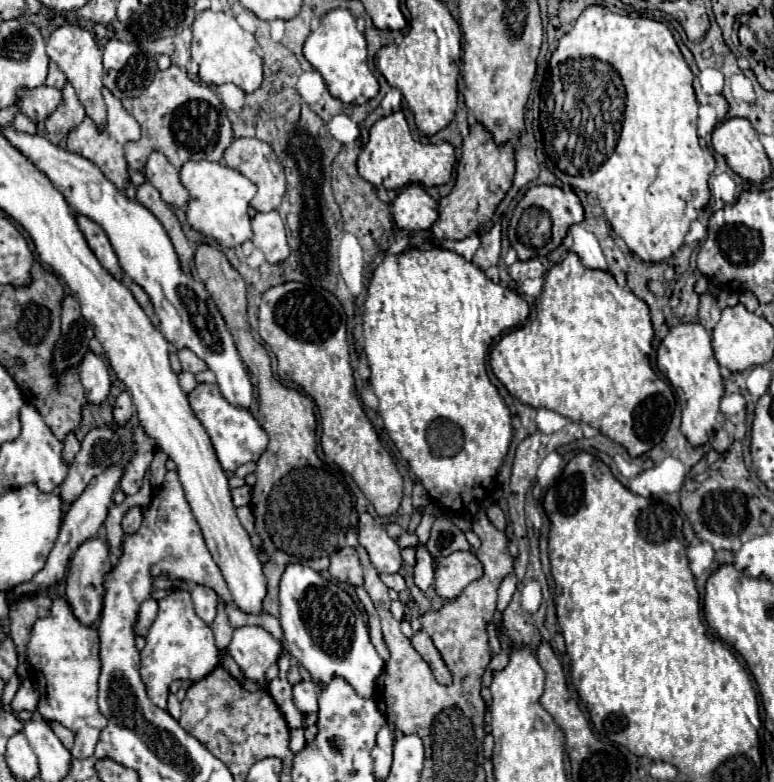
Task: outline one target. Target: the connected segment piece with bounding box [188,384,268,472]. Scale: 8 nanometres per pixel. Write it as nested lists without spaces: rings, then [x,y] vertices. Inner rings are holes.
[[[198,384],[190,394],[188,394],[190,406],[194,410],[194,414],[198,416],[198,420],[202,422],[202,426],[206,428],[212,446],[216,450],[216,456],[222,464],[224,470],[236,470],[246,462],[258,460],[260,454],[266,450],[268,446],[268,436],[264,434],[262,426],[256,422],[256,418],[250,414],[250,410],[240,408],[240,406],[232,406],[220,392],[218,384]]]

